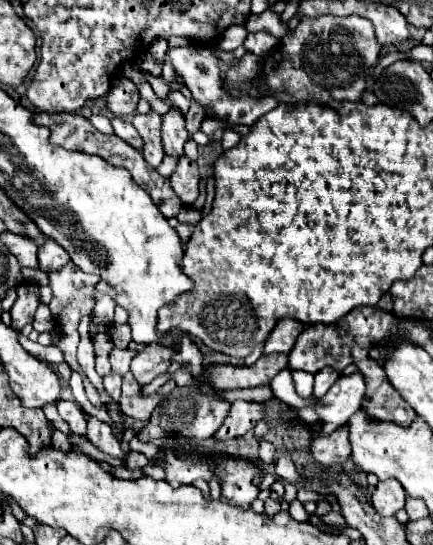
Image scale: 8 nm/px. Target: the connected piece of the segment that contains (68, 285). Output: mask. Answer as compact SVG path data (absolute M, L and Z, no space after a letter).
M68 263L62 271L50 275L50 289L52 289L50 311L52 311L52 317L56 319L56 327L60 331L58 347L62 349L66 363L78 373L80 373L80 363L76 359L76 349L78 349L78 341L80 341L78 323L80 323L80 317L90 315L90 311L94 307L94 287L98 281L100 281L98 275L88 275L82 269L78 269L74 263Z

